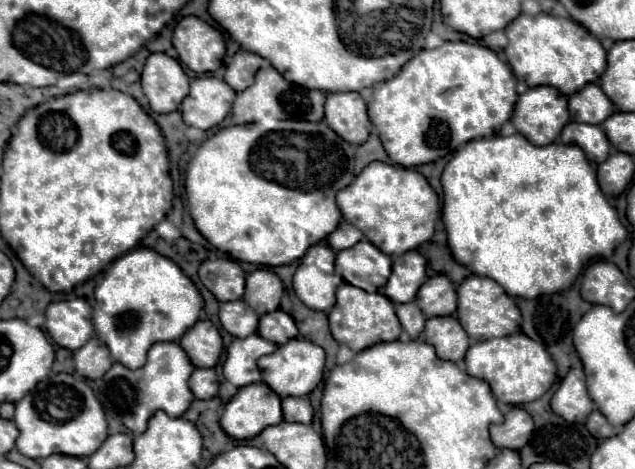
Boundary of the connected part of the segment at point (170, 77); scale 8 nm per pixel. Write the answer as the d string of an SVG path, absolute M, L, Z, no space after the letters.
M151 53L141 73L143 93L155 113L177 111L181 99L189 93L189 77L179 61L165 53Z

